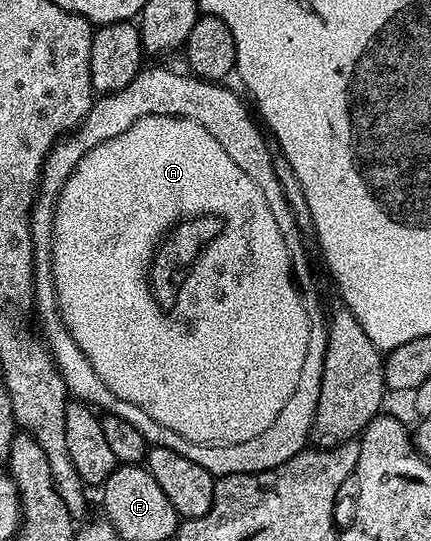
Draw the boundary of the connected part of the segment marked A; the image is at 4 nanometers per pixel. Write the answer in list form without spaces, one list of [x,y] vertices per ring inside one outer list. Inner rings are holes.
[[[152,67],[149,71],[141,69],[121,91],[97,98],[92,104],[90,113],[80,122],[79,127],[63,136],[52,148],[48,160],[44,162],[42,176],[44,189],[60,192],[60,196],[56,199],[56,212],[52,215],[52,239],[40,233],[32,236],[32,244],[36,250],[37,272],[43,273],[51,267],[52,271],[46,272],[44,279],[35,280],[34,311],[35,314],[40,314],[39,330],[47,342],[52,358],[56,361],[56,368],[64,378],[64,384],[68,386],[69,392],[77,400],[101,412],[122,417],[122,421],[130,421],[130,425],[134,425],[134,429],[138,429],[138,433],[142,433],[149,444],[165,447],[174,453],[182,453],[182,457],[190,457],[190,461],[198,461],[198,465],[202,465],[202,469],[206,469],[211,475],[217,477],[234,473],[253,475],[255,471],[274,469],[283,464],[280,459],[256,459],[256,443],[251,442],[260,438],[263,432],[280,418],[281,412],[295,396],[301,375],[304,374],[307,365],[317,358],[318,339],[316,343],[316,335],[312,332],[312,327],[320,330],[325,328],[326,311],[325,308],[320,308],[321,296],[317,292],[316,280],[312,277],[312,267],[308,263],[309,248],[304,247],[304,239],[300,236],[300,223],[296,220],[287,197],[284,196],[284,187],[280,184],[279,177],[276,176],[276,167],[272,164],[272,151],[268,148],[263,133],[256,128],[247,105],[230,88],[224,87],[228,85],[197,79],[195,75],[181,71],[171,71],[168,67]],[[153,98],[162,101],[162,115],[142,116],[124,133],[112,139],[112,131],[116,131],[116,123],[120,123],[120,119],[116,119],[116,107],[132,107],[132,99]],[[238,169],[242,169],[242,173],[246,173],[246,177],[250,177],[250,181],[254,181],[254,185],[262,189],[262,195],[254,195],[254,186],[248,187],[249,181],[238,181]],[[209,211],[214,212],[216,219],[224,222],[224,232],[216,238],[216,243],[212,243],[212,247],[208,247],[208,251],[204,251],[204,259],[196,263],[196,275],[192,275],[192,279],[184,279],[184,287],[180,287],[180,275],[172,275],[172,299],[176,299],[180,307],[172,303],[172,311],[160,311],[160,307],[156,307],[156,299],[152,299],[146,281],[152,259],[152,243],[156,243],[160,232],[164,231],[174,219],[179,219],[180,215],[188,215],[188,212],[203,212],[207,215]]]

